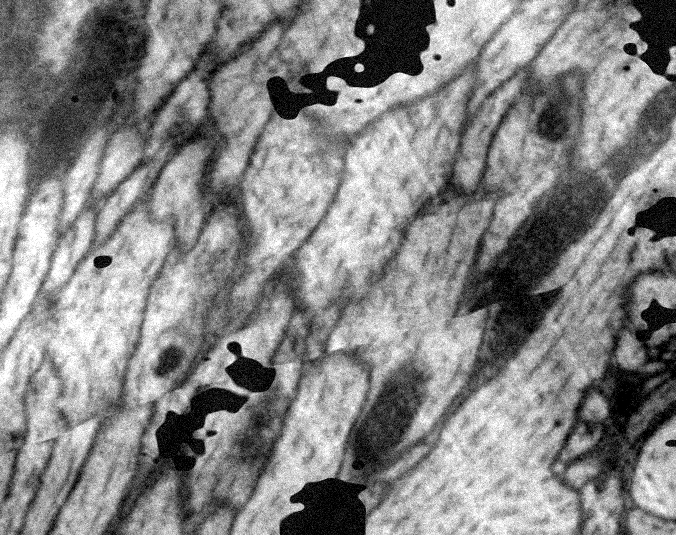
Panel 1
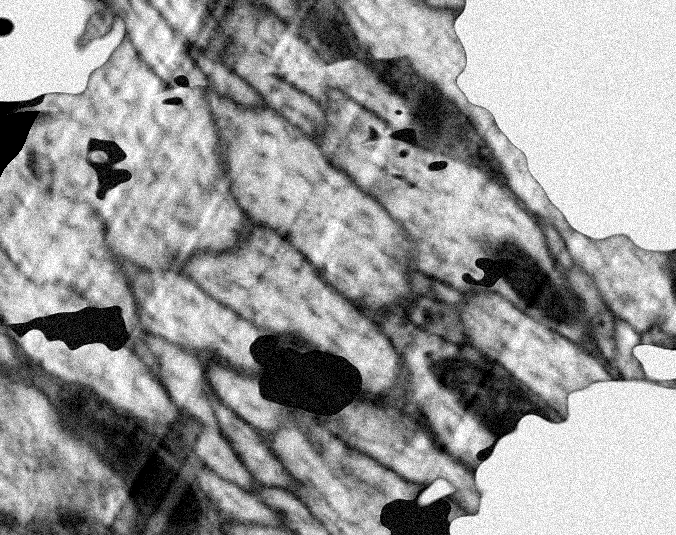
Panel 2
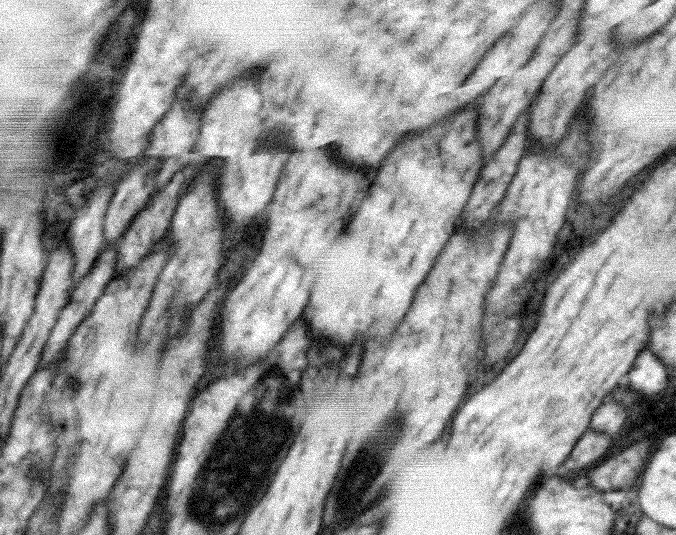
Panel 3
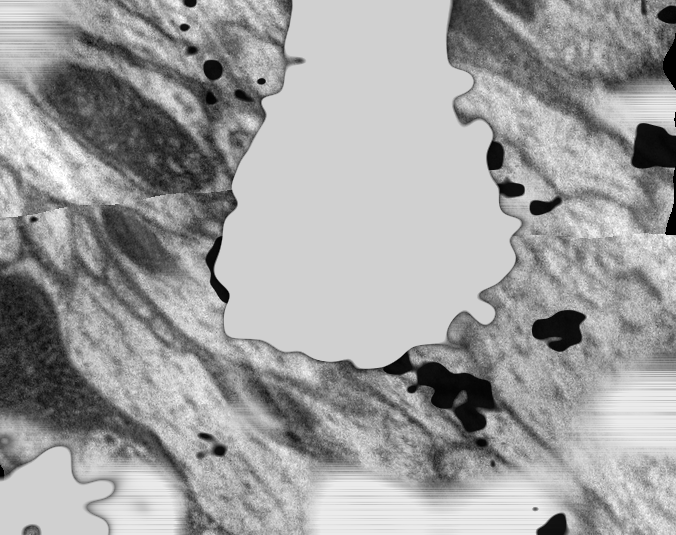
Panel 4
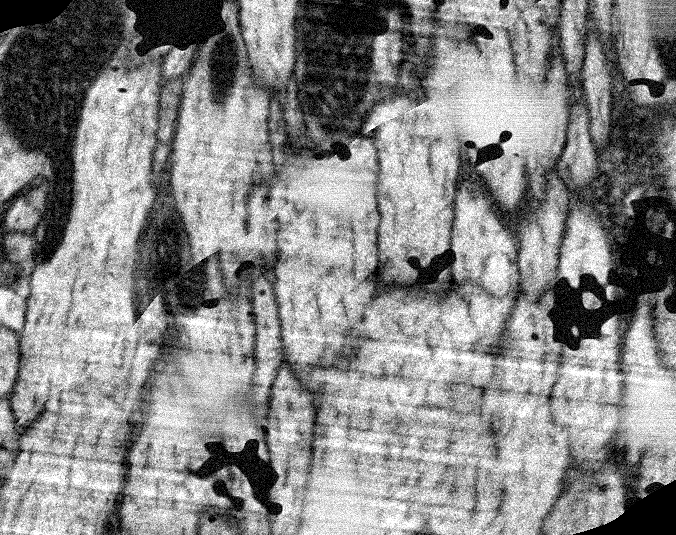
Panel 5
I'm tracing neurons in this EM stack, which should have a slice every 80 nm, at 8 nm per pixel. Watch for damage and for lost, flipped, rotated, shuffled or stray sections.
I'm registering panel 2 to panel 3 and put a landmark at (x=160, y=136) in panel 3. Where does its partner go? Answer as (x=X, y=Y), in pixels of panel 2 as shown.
(x=184, y=389)

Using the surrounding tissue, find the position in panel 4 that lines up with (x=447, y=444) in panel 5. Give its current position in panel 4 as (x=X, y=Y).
(x=570, y=292)

